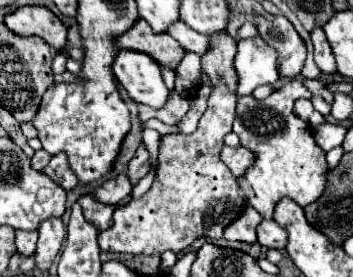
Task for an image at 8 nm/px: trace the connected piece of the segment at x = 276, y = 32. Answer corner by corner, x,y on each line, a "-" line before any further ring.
255,16
255,26
261,32
261,38
273,46
279,52
279,64
281,64
281,76
297,76
305,64
307,48
293,24
283,16

